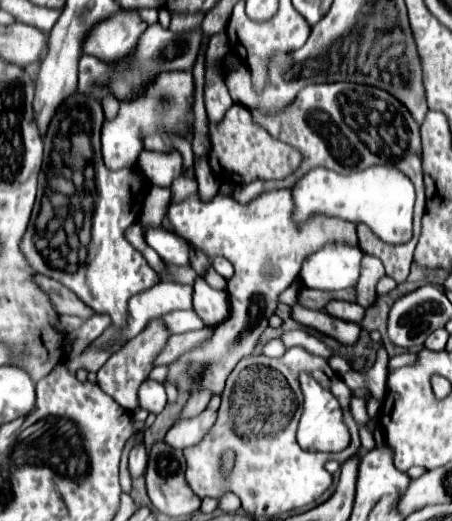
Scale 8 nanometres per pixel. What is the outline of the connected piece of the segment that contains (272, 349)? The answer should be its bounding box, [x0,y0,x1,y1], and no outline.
[264,340,286,358]

